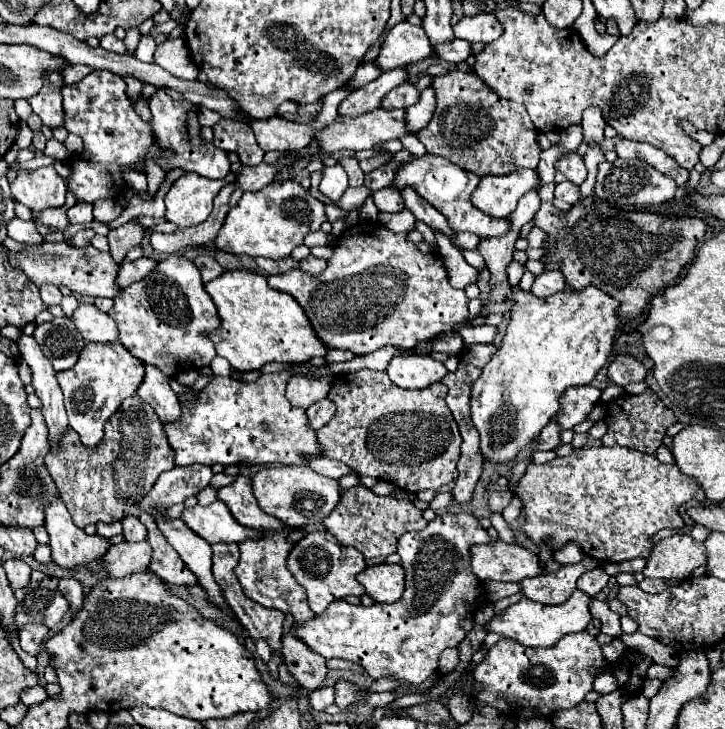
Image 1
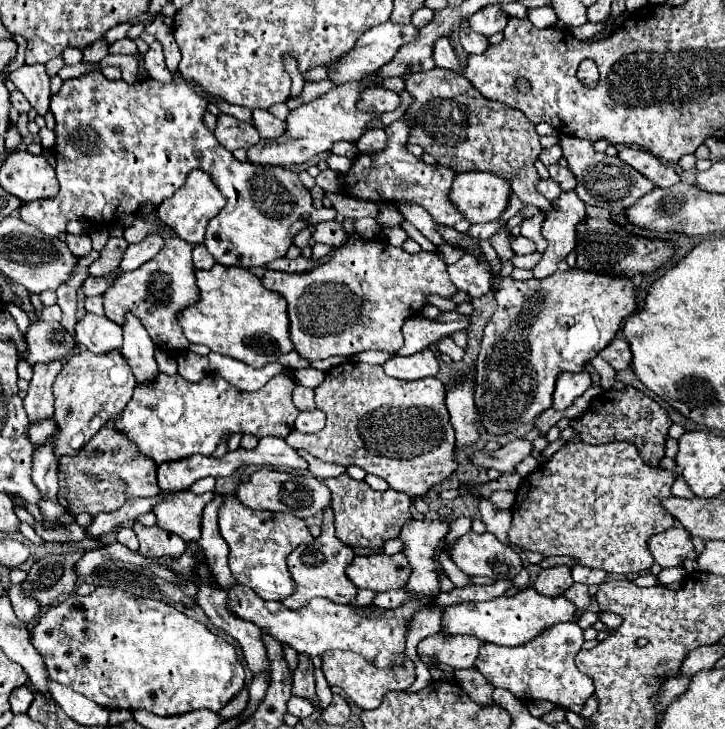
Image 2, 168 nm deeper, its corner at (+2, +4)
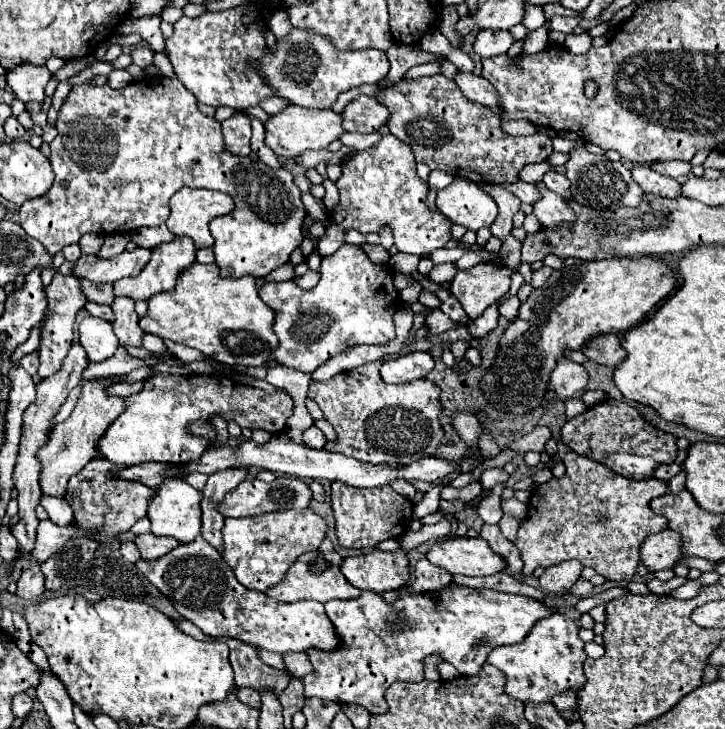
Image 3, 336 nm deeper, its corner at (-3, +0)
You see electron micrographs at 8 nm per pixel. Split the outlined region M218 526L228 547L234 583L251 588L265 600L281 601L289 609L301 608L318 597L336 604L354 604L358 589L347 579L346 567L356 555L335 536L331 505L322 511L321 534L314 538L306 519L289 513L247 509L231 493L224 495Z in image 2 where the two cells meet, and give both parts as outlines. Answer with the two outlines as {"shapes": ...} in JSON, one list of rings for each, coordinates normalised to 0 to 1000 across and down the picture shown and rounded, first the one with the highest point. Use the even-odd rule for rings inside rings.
{"shapes":[[[[319,676],[309,679],[309,691],[301,704],[301,722],[314,750],[314,775],[323,800],[346,807],[366,823],[386,824],[404,813],[406,798],[394,770],[410,749],[432,743],[422,712],[399,704],[341,698]]],[[[450,694],[444,701],[443,733],[432,739],[429,746],[410,749],[399,763],[396,763],[396,779],[399,789],[406,798],[406,811],[397,820],[390,820],[388,829],[399,835],[415,834],[423,829],[425,823],[439,819],[450,823],[458,823],[463,829],[486,830],[490,816],[494,812],[492,805],[479,794],[477,778],[487,770],[487,753],[479,746],[468,742],[461,730],[461,702],[455,694]]]]}

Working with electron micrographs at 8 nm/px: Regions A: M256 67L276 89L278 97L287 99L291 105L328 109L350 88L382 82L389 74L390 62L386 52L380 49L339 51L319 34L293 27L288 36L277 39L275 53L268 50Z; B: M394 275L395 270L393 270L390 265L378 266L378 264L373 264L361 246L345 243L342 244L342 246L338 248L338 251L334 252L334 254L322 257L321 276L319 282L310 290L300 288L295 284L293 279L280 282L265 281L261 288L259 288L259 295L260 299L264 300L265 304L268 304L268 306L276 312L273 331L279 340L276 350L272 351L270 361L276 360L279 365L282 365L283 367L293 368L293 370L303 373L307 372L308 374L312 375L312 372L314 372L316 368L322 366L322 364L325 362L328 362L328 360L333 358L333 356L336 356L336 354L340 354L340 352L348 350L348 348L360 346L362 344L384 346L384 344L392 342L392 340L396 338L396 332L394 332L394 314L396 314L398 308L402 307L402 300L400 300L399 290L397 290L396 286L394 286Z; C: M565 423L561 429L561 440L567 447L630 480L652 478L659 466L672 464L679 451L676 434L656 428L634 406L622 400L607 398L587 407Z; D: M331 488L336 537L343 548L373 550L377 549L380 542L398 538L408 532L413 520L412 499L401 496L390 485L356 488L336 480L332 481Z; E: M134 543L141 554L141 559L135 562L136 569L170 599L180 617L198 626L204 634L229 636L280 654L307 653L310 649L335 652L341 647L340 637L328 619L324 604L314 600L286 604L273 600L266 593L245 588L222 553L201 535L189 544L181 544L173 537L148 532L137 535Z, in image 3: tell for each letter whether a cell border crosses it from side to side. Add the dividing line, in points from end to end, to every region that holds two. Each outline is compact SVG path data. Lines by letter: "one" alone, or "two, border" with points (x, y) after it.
A: one
B: one
C: one
D: one
E: two, border (180, 545), (160, 557), (141, 559)

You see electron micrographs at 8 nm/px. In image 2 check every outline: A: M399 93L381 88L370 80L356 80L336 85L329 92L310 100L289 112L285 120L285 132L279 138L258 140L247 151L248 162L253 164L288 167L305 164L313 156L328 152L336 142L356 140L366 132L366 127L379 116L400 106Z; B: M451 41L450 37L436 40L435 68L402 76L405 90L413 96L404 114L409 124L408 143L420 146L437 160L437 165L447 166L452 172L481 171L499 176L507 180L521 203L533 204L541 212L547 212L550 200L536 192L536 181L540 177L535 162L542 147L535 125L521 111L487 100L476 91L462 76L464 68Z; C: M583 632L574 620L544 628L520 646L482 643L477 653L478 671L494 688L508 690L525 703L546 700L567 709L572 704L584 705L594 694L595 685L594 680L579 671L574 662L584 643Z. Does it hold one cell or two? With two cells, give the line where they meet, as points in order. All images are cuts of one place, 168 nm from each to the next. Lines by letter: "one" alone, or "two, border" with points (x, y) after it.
A: two, border (374, 83), (360, 93), (355, 106), (361, 111), (374, 112), (378, 116)
B: two, border (436, 66), (456, 71), (461, 75)
C: one

